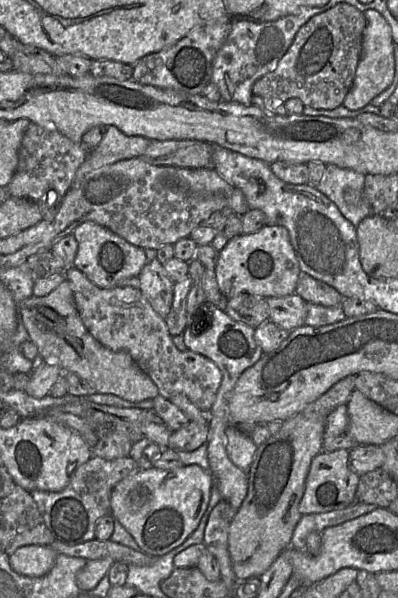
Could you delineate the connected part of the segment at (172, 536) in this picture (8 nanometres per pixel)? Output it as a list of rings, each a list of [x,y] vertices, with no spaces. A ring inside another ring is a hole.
[[[198,465],[161,470],[138,468],[120,481],[111,495],[111,515],[133,536],[139,549],[162,556],[180,546],[198,527],[205,513],[214,477]]]

